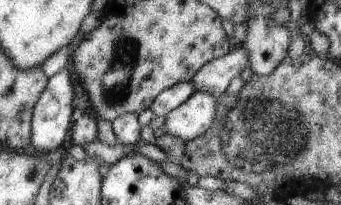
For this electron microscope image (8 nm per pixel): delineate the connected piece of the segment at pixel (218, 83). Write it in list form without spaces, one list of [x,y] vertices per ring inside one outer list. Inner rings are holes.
[[[238,46],[226,56],[210,61],[190,82],[195,85],[195,91],[218,97],[227,91],[231,80],[240,75],[246,67],[248,67],[247,52]]]

